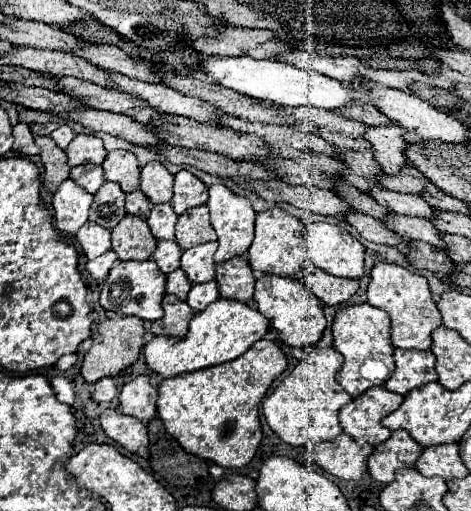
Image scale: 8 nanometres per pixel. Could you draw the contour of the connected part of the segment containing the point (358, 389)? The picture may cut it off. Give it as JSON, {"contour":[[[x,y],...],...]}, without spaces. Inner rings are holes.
{"contour":[[[369,303],[351,305],[341,309],[333,321],[333,347],[345,357],[341,371],[337,373],[339,385],[351,395],[359,397],[375,385],[385,385],[395,369],[393,343],[391,343],[391,321],[383,309],[375,309]]]}

